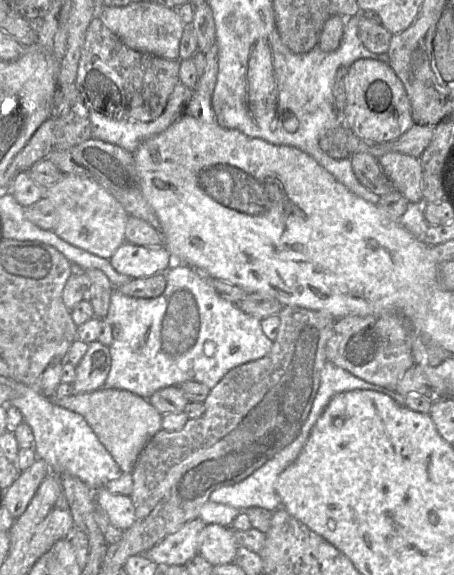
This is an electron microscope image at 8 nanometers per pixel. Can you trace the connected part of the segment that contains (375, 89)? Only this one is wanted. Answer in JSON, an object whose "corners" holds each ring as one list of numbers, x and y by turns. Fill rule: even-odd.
{"corners":[[363,58,348,68,347,99,342,124,358,138,377,144,398,139,414,125,406,90,388,63]]}

